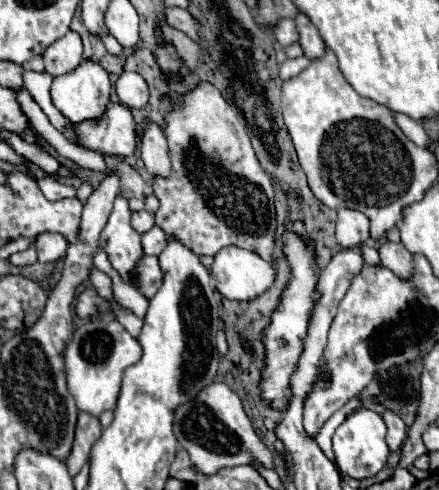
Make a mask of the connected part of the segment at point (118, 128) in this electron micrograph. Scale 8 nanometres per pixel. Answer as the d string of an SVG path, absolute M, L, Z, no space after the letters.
M107 104L105 114L99 120L85 120L79 124L69 124L71 130L77 134L77 144L89 148L93 152L101 152L107 156L131 156L135 152L135 122L123 104Z

